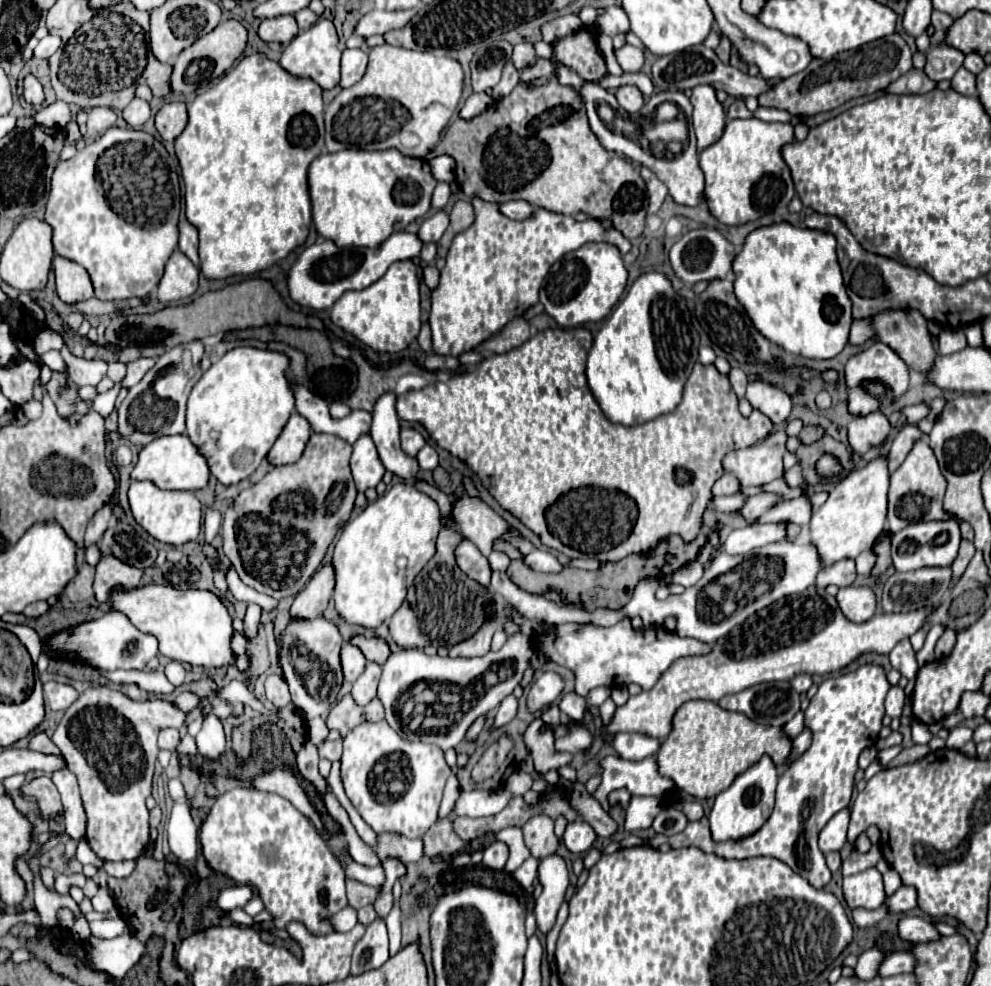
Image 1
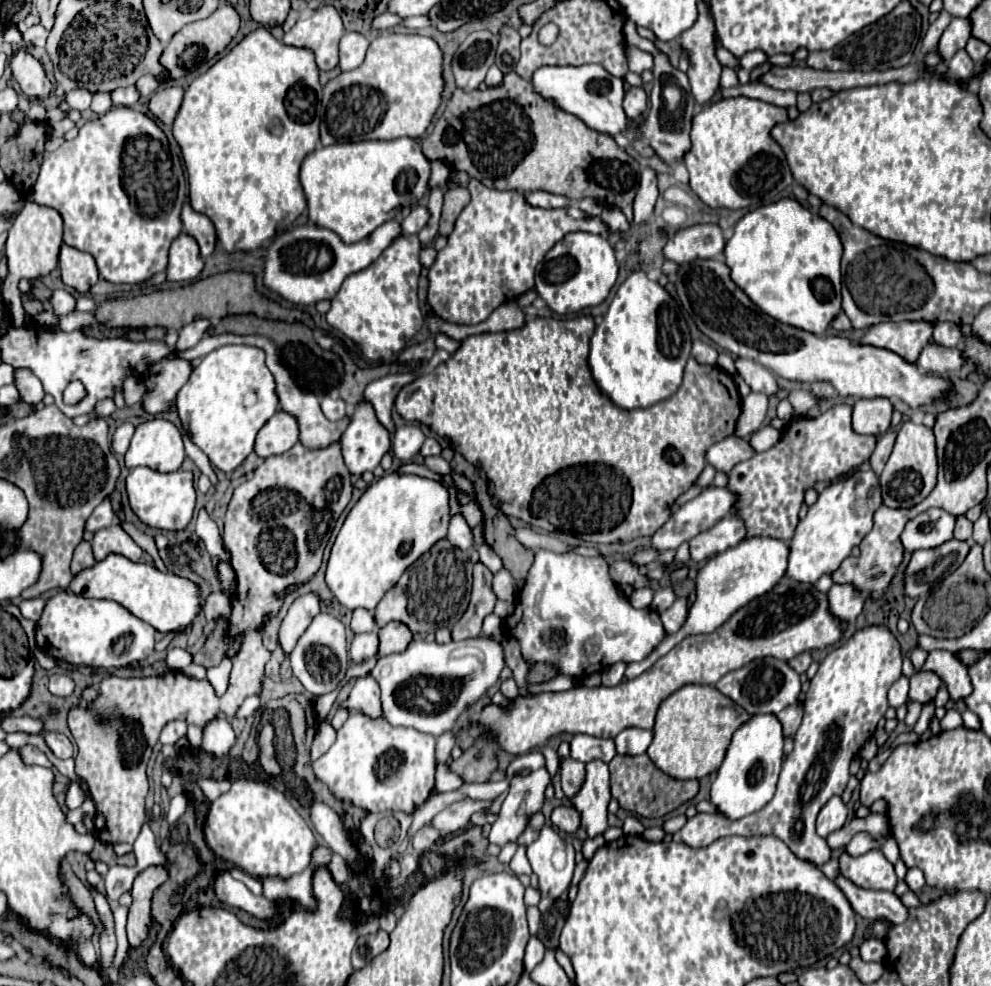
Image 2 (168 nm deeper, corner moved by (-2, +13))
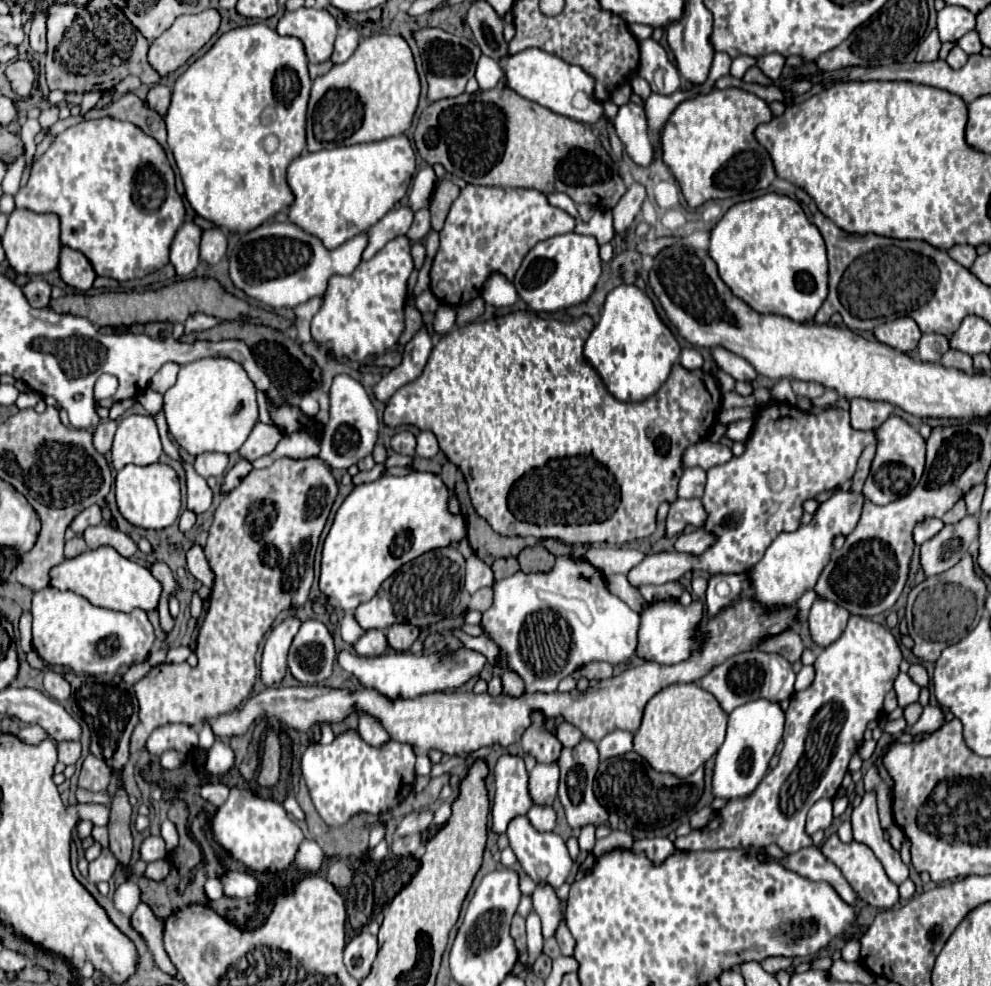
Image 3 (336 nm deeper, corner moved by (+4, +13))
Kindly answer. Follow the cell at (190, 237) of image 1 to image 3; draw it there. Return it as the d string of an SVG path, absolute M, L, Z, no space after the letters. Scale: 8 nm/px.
M205 229L201 235L201 259L215 265L227 251L227 237L221 229Z

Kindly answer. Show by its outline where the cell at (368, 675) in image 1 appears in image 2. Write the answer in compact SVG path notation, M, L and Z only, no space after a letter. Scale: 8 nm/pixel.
M367 675L355 681L349 699L341 704L341 708L355 709L367 717L381 717L379 701L379 685L371 675Z

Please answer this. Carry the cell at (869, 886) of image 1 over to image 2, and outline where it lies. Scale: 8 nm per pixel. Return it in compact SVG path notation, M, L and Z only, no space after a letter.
M871 849L871 853L863 853L859 857L851 857L843 851L839 855L839 869L847 879L851 879L859 887L883 889L891 893L895 891L895 869L879 849Z

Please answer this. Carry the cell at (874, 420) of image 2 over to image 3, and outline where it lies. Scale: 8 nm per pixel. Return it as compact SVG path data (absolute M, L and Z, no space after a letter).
M853 399L851 401L851 427L859 431L879 429L887 421L891 411L893 411L893 405L883 403L883 401Z

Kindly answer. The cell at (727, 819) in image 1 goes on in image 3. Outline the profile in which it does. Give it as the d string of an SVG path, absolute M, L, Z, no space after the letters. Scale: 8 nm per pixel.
M749 701L749 705L741 705L741 709L729 713L727 737L717 751L713 769L711 785L715 797L731 801L739 797L749 797L757 789L757 785L767 775L769 761L783 737L783 723L785 715L781 707L773 705L771 701Z

